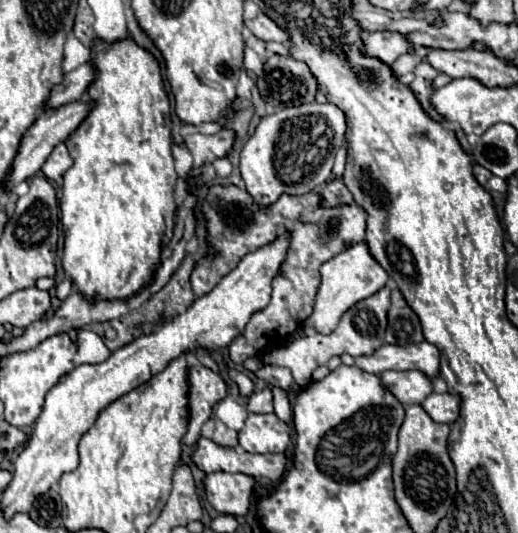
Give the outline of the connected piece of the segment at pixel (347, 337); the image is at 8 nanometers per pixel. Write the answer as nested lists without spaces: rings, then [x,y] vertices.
[[[383,286],[379,292],[375,292],[373,296],[357,302],[353,308],[349,308],[339,326],[335,328],[333,334],[323,336],[323,334],[307,334],[297,338],[295,342],[291,342],[289,346],[283,348],[274,348],[267,351],[263,358],[263,364],[273,364],[273,366],[281,366],[289,368],[295,382],[299,386],[307,386],[311,382],[311,374],[317,366],[327,364],[327,360],[331,356],[341,356],[341,354],[351,354],[355,356],[369,356],[373,354],[377,348],[381,348],[385,344],[385,328],[387,328],[387,310],[389,310],[389,286]]]

